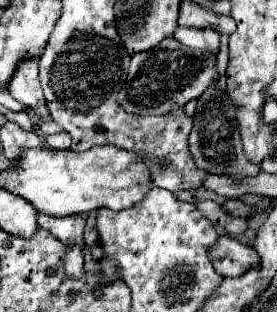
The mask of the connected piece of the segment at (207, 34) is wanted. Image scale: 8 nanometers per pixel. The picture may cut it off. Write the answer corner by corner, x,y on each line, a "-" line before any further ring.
177,27
175,39
181,41
189,49
199,49
209,55
219,53
219,35
213,29
197,29
197,27

